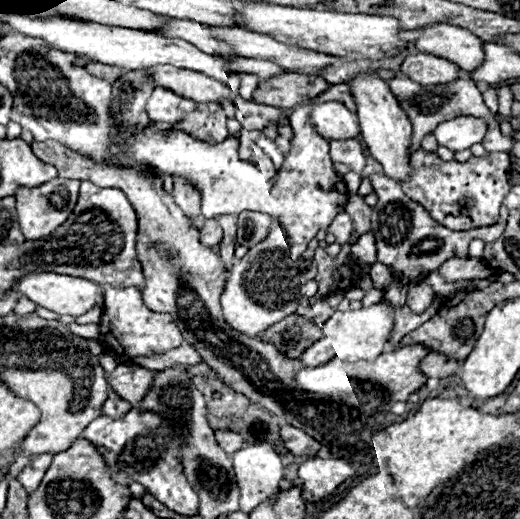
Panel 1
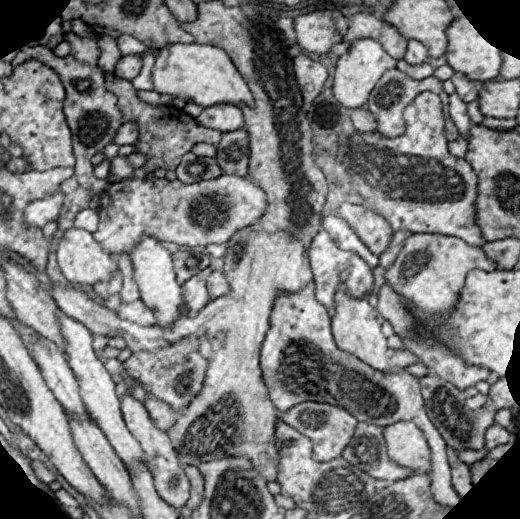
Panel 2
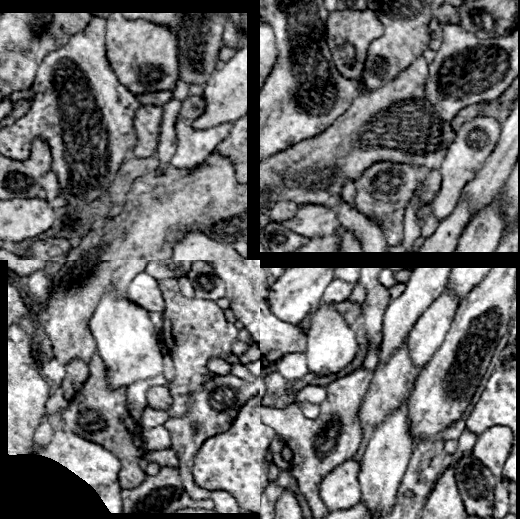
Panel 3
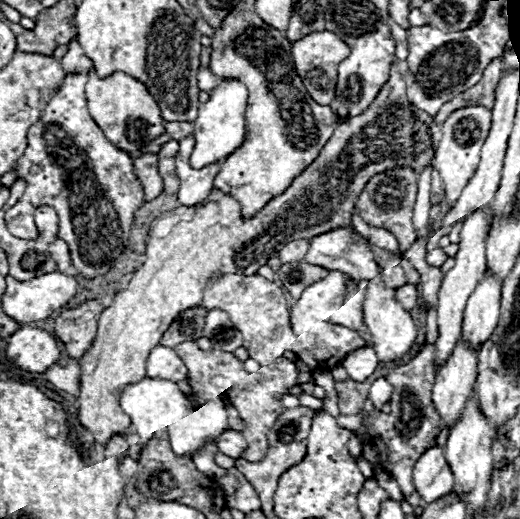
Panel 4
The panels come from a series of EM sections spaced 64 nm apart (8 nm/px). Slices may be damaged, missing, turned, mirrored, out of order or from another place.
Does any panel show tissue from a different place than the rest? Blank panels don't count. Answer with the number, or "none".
none

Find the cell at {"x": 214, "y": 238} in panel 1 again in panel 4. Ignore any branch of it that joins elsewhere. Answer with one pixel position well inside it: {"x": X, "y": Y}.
{"x": 294, "y": 251}

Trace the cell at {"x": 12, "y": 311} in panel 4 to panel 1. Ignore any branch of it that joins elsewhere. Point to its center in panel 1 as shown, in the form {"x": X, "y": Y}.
{"x": 259, "y": 470}

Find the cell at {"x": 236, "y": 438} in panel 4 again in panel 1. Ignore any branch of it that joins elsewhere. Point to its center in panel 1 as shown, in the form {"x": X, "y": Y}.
{"x": 421, "y": 296}

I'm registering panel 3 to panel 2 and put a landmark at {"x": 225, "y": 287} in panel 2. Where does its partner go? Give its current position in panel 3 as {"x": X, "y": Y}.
{"x": 282, "y": 197}

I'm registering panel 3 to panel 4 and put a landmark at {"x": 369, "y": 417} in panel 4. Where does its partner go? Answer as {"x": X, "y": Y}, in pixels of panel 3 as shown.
{"x": 289, "y": 419}

